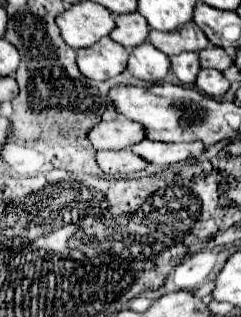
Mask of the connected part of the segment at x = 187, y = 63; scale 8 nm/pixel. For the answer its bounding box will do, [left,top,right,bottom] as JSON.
[171,52,201,86]

